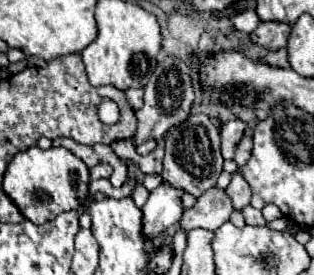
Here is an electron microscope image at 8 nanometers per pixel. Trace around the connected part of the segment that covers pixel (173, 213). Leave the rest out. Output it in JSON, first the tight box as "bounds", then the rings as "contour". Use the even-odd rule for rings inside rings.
{"bounds":[142,183,184,239],"contour":[[[162,183],[150,193],[148,203],[142,207],[144,235],[148,239],[166,231],[168,225],[176,225],[180,221],[184,211],[182,195],[184,195],[184,189],[174,189],[168,183]]]}

